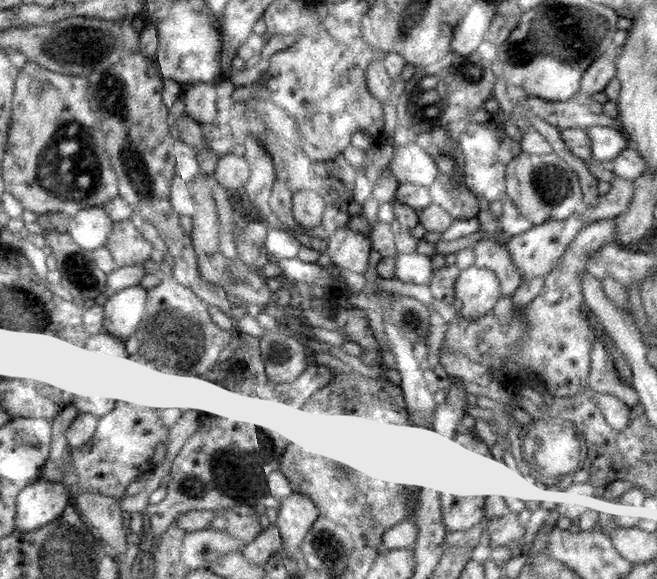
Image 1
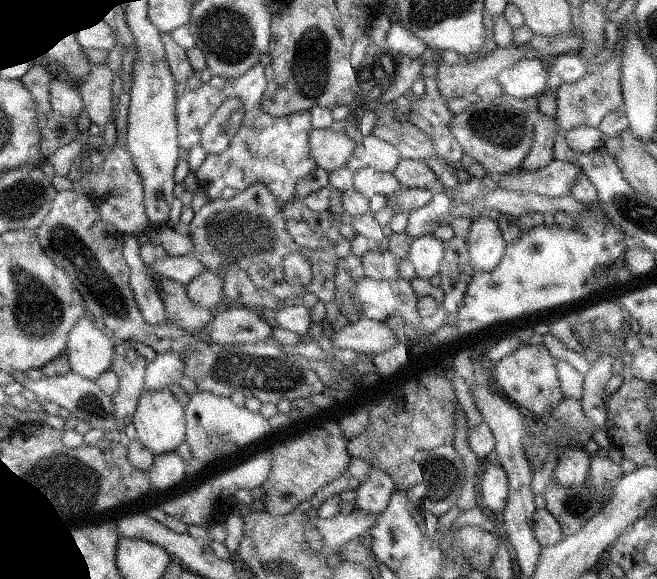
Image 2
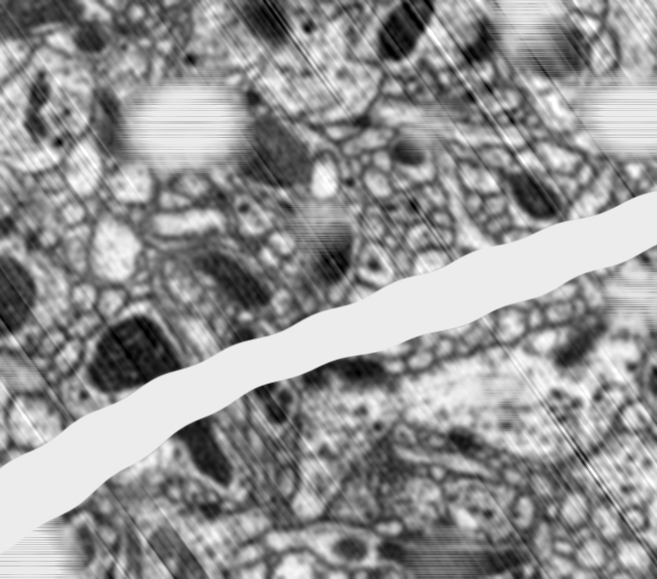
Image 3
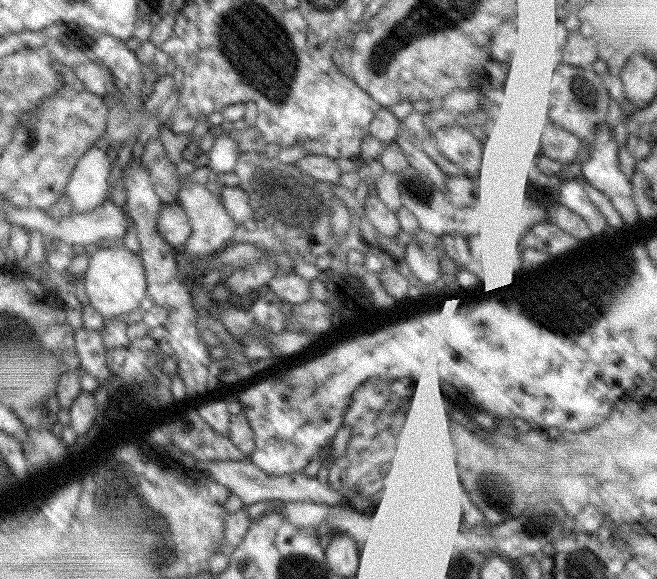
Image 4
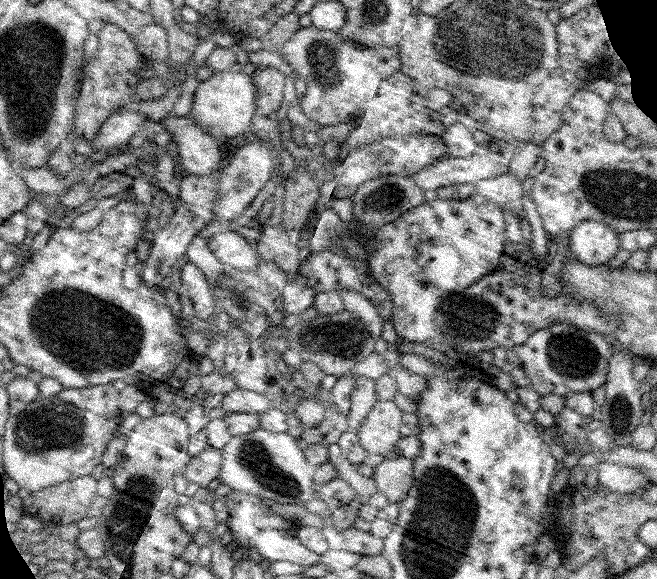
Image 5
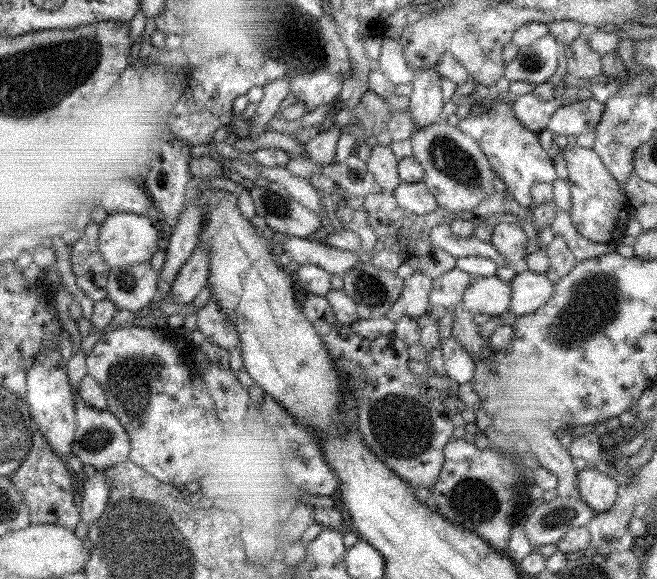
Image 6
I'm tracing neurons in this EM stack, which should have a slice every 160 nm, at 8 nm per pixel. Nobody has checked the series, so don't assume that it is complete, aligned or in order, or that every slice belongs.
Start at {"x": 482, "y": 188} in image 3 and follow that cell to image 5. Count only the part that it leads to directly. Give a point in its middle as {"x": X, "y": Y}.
{"x": 353, "y": 539}

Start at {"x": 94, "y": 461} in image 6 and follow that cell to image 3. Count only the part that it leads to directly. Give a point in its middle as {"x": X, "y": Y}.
{"x": 133, "y": 375}

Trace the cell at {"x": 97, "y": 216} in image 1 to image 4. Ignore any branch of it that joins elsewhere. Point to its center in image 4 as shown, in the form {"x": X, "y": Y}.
{"x": 87, "y": 188}

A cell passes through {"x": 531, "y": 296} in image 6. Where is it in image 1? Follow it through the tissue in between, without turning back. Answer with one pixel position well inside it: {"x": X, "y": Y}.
{"x": 476, "y": 289}

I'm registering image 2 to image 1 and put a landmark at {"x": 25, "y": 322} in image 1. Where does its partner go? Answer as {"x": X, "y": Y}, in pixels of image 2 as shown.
{"x": 73, "y": 491}

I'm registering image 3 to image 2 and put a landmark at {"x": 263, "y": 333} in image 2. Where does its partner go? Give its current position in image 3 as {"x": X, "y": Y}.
{"x": 242, "y": 244}

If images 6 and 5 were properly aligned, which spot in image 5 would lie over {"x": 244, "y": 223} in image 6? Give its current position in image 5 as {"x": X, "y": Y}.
{"x": 242, "y": 221}

